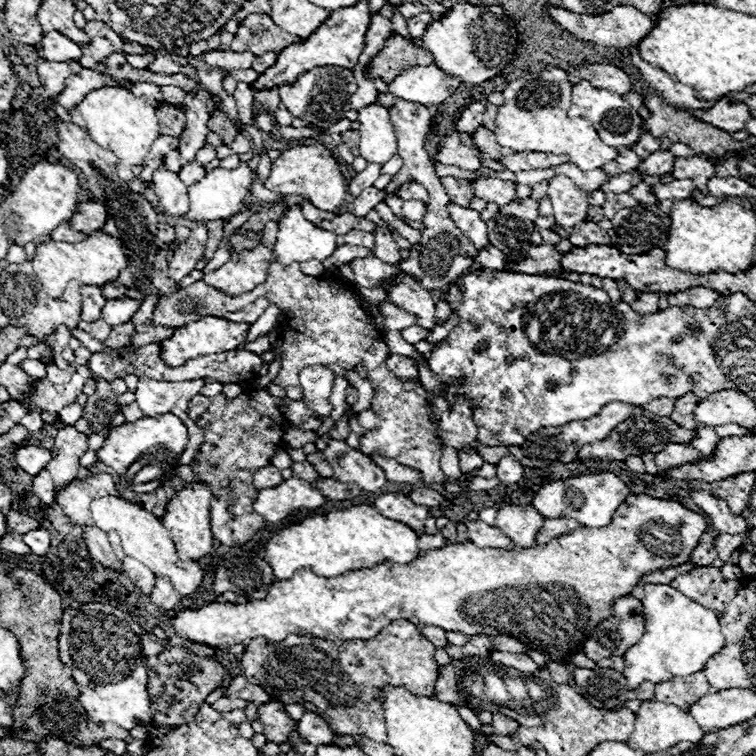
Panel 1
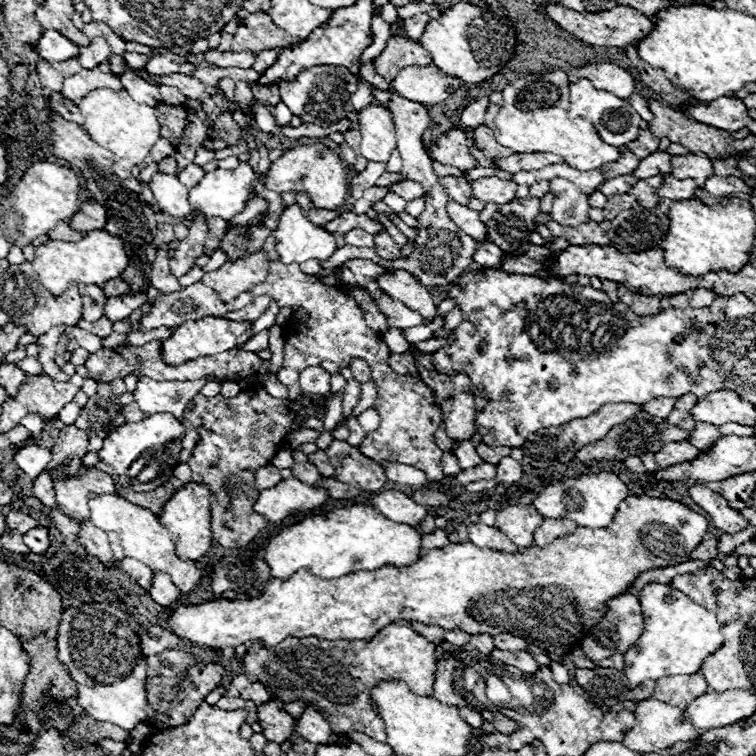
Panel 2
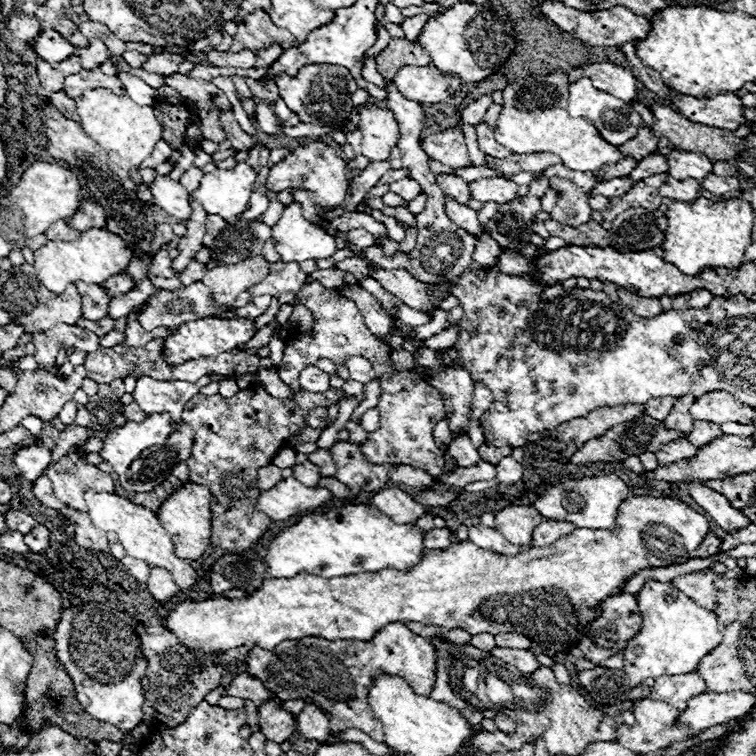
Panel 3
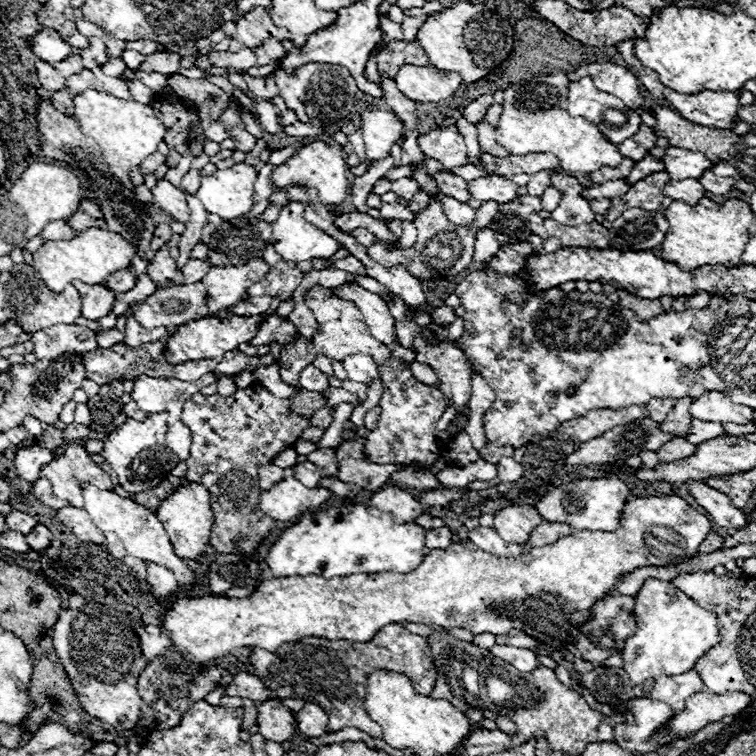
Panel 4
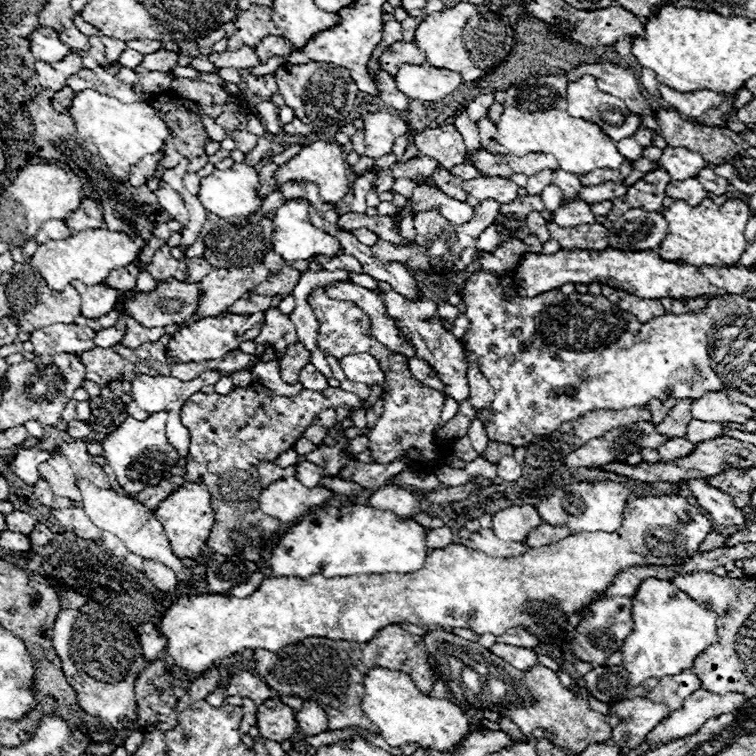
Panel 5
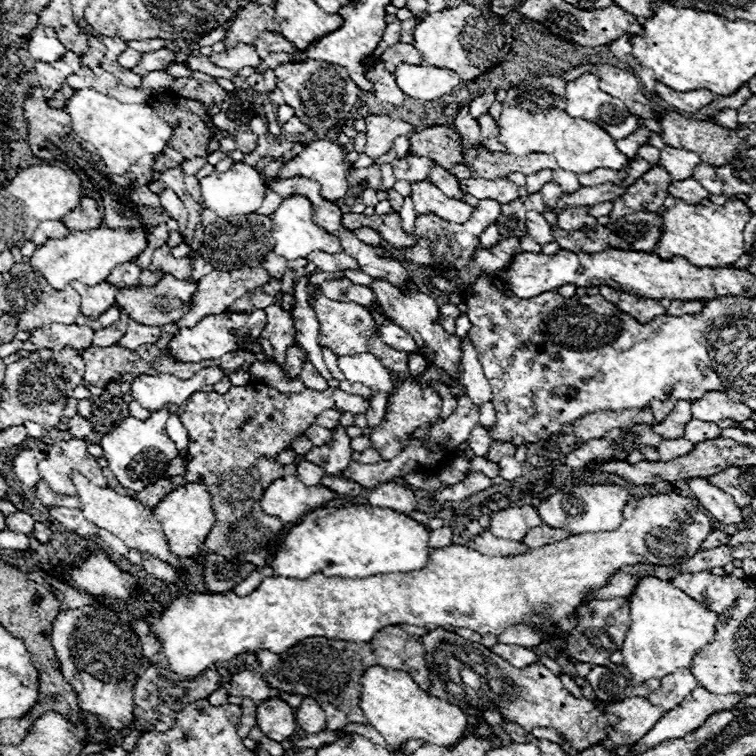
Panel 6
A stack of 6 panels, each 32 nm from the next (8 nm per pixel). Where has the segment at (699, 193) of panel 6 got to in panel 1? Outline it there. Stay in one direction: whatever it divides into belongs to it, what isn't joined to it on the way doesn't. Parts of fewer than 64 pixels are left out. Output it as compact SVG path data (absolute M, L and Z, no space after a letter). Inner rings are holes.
M672 174L658 176L658 182L654 186L658 200L686 200L690 198L692 190L696 190L692 180L674 180Z

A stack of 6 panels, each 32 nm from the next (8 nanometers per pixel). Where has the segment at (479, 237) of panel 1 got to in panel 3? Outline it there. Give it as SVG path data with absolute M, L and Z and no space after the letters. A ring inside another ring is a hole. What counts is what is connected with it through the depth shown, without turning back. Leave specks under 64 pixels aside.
M446 200L446 214L448 214L448 218L456 224L456 226L460 226L460 228L464 228L464 230L468 230L472 236L482 236L482 232L484 232L484 226L480 226L480 222L478 222L478 212L476 210L472 210L472 208L468 208L466 204L458 204L456 200Z

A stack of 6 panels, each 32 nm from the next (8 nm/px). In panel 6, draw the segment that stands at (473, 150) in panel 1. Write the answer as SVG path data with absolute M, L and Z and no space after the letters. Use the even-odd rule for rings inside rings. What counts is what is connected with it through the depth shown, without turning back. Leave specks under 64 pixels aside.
M434 126L416 132L410 138L410 148L412 154L426 156L446 170L450 170L454 164L462 164L464 160L462 138L454 130L454 126Z

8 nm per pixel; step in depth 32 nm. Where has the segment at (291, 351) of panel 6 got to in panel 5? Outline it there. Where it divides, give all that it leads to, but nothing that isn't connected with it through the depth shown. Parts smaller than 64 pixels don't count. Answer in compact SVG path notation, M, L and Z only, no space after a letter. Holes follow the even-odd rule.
M302 342L290 344L290 346L284 350L284 356L282 356L282 360L280 360L282 380L288 382L288 384L296 384L300 370L302 370L306 364L310 364L310 358L312 358L312 354L304 348Z

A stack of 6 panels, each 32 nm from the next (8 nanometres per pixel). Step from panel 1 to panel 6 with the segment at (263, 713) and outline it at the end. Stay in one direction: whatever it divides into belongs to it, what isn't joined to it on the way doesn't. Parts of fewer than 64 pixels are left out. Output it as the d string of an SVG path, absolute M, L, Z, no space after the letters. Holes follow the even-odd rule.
M270 698L268 702L260 704L256 710L258 718L258 728L262 730L264 736L276 742L288 740L296 732L296 718L294 710L282 702L280 698Z

